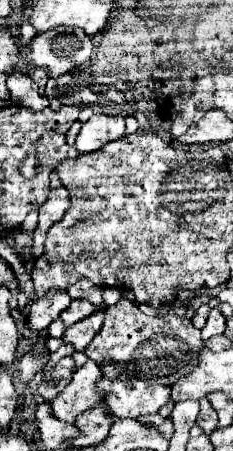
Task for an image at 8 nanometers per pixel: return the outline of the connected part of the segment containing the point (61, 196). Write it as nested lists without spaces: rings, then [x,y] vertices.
[[[53,170],[51,172],[51,194],[49,194],[49,200],[39,208],[39,224],[33,232],[33,256],[37,258],[41,252],[43,252],[43,242],[45,242],[45,234],[47,230],[59,222],[63,218],[63,214],[67,212],[67,208],[71,206],[71,198],[69,198],[69,192],[67,188],[61,184],[57,172]]]

